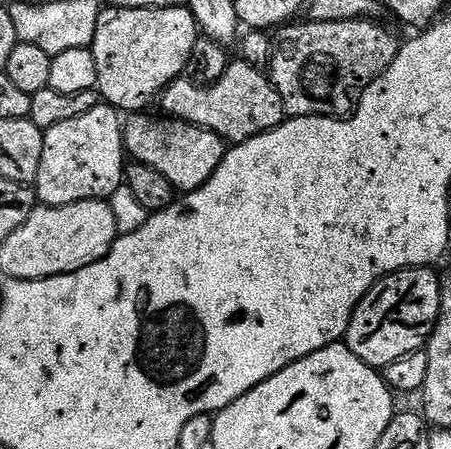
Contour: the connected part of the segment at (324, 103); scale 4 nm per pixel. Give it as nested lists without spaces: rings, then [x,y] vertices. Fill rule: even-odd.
[[[360,18],[335,24],[301,21],[276,31],[269,80],[279,92],[288,117],[345,118],[357,105],[357,93],[366,90],[393,63],[399,41],[377,20]]]

